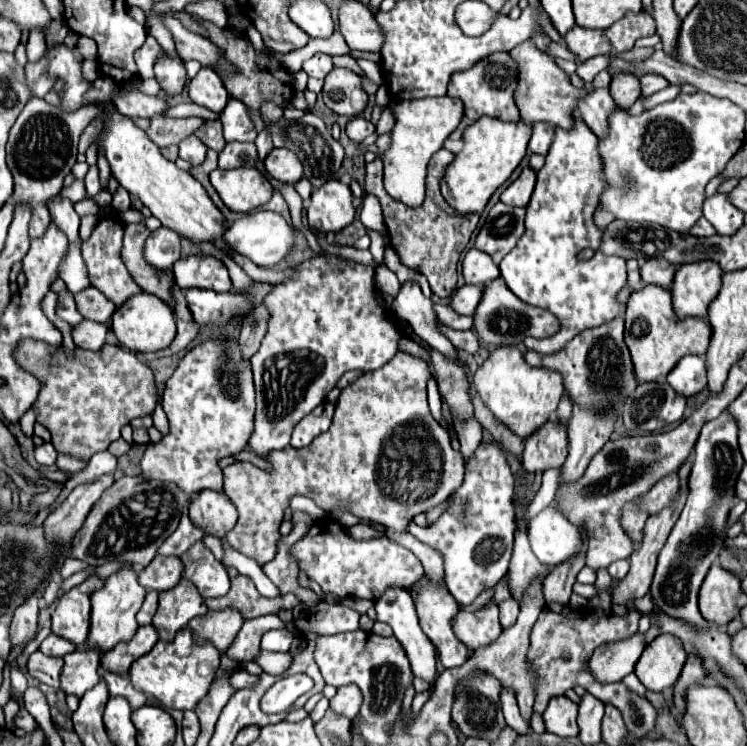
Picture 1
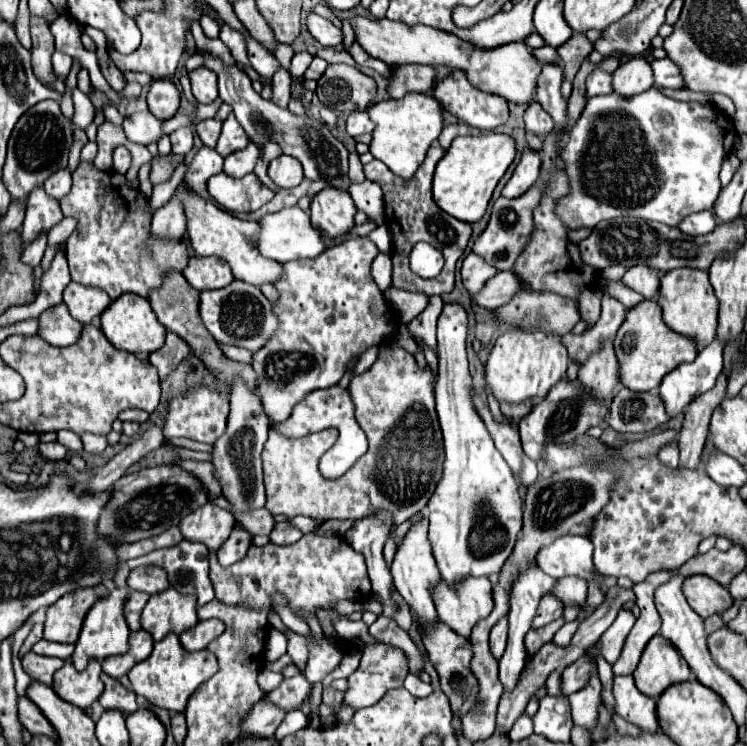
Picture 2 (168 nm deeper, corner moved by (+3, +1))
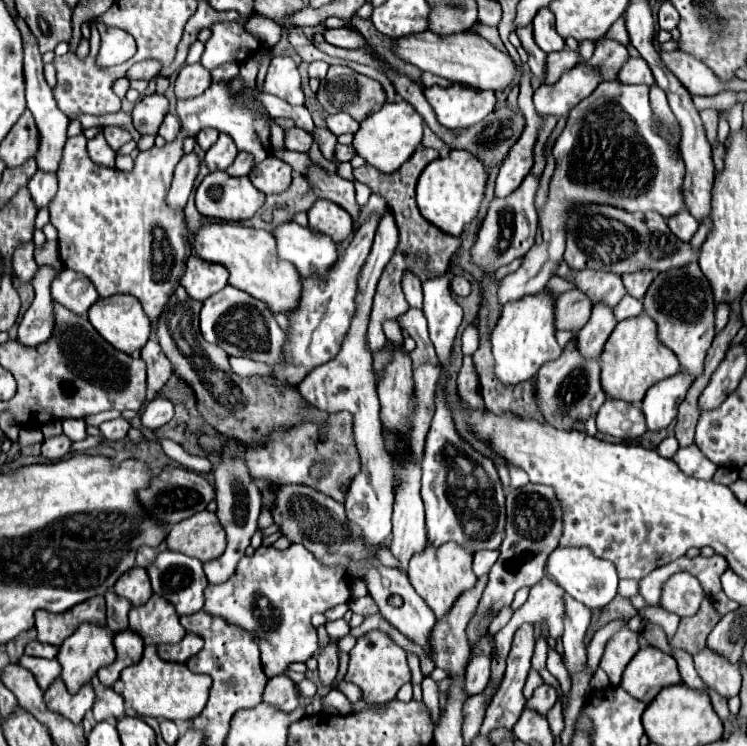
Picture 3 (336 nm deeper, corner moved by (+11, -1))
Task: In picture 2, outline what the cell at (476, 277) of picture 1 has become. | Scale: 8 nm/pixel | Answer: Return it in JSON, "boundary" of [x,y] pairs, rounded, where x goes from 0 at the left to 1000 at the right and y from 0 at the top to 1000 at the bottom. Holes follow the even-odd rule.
{"boundary":[[[629,338],[618,354],[618,378],[627,391],[640,391],[664,365],[667,359],[656,357],[645,343]]]}

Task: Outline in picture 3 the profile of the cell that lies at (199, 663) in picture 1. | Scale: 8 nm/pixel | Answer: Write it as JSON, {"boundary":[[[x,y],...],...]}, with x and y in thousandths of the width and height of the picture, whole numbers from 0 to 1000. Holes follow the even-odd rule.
{"boundary":[[[206,866],[193,869],[193,879],[185,890],[177,890],[163,898],[161,912],[166,914],[166,938],[185,954],[185,960],[203,960],[203,962],[222,962],[230,968],[254,968],[262,962],[278,938],[281,909],[276,903],[260,903],[252,898],[249,890],[220,887],[209,877]]]}

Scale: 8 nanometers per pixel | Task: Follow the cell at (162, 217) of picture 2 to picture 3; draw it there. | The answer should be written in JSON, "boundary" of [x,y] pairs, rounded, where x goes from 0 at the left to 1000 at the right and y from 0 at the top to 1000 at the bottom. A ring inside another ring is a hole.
{"boundary":[[[254,204],[254,206],[246,206],[244,214],[238,217],[236,223],[236,231],[233,231],[233,244],[230,244],[230,252],[225,257],[225,273],[233,276],[233,279],[246,279],[249,276],[249,268],[260,252],[260,241],[265,236],[265,228],[268,228],[268,209],[262,204]]]}

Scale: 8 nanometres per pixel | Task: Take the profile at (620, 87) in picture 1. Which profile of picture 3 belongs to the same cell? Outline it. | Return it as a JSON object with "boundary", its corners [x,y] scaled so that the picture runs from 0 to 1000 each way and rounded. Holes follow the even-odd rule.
{"boundary":[[[857,75],[841,78],[841,83],[827,97],[827,107],[835,113],[865,113],[865,115],[876,113],[873,97],[870,97],[867,86],[862,83],[862,78],[857,78]]]}

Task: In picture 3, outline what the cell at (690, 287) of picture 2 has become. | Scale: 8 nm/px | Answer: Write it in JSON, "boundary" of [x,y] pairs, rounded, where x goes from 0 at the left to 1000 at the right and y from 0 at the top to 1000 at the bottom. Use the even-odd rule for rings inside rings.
{"boundary":[[[924,351],[913,359],[894,362],[889,367],[878,367],[865,397],[862,397],[862,418],[881,434],[881,456],[892,466],[897,466],[913,496],[924,501],[929,509],[942,496],[942,480],[956,453],[956,394],[948,373],[942,373],[934,351]]]}

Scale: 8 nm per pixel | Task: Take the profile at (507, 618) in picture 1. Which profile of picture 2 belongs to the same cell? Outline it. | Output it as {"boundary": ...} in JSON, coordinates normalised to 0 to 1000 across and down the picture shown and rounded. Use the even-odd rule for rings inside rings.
{"boundary":[[[669,828],[659,847],[656,847],[656,869],[659,869],[659,877],[664,882],[669,882],[675,877],[675,869],[677,869],[677,853],[680,853],[680,828]]]}

